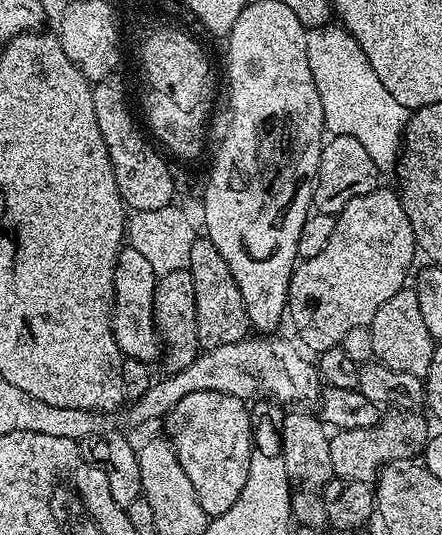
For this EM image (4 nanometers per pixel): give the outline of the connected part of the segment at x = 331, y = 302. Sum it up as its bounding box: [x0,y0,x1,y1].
[286,187,418,355]

